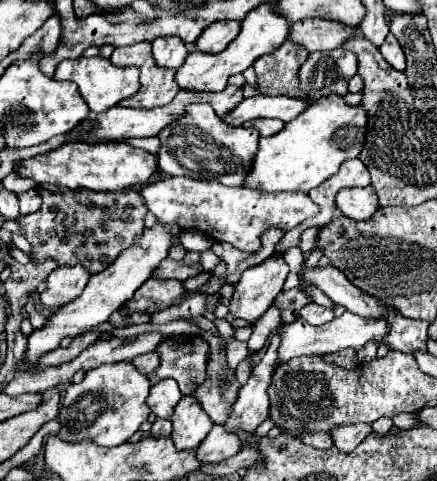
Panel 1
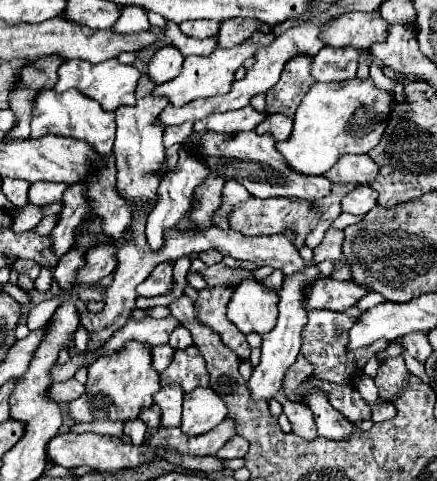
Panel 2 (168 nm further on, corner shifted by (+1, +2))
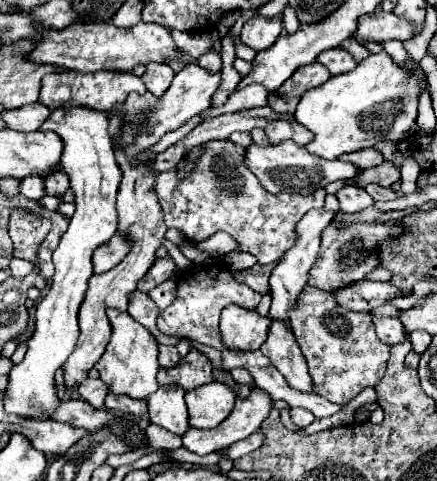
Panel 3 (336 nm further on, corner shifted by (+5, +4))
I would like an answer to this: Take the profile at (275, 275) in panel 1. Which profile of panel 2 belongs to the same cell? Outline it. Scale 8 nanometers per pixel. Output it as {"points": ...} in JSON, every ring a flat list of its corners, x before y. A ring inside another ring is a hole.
{"points":[[242,279,228,303,228,319,242,331,266,333,276,323,278,291,258,279]]}

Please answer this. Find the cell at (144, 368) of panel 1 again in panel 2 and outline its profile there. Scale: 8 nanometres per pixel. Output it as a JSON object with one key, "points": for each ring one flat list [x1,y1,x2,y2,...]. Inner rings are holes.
{"points":[[156,345,152,349,152,367,158,373,164,371,170,365,170,361,172,361,172,353,174,353,174,349,170,345]]}

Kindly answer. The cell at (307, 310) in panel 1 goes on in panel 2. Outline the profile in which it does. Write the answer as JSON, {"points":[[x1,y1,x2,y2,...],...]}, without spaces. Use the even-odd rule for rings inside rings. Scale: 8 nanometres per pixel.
{"points":[[324,309,308,311,308,323,304,327,302,355,314,365,314,375,318,375,320,379,352,385,354,377,358,373,362,373,362,367,366,365,366,361,388,345,388,341,376,341,376,345,370,345,368,349,358,349,358,351,348,353,344,349,344,345,348,341,346,335,348,335,348,329,352,323,356,323,356,319,348,317,346,313,340,313,340,311,324,311]]}

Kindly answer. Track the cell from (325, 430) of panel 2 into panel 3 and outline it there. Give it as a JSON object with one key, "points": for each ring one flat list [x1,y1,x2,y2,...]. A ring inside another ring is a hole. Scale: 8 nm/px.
{"points":[[270,317,268,339,260,347,260,351,284,375,290,387,298,391,312,391,312,379,308,375,306,359,294,339,292,329,284,321]]}

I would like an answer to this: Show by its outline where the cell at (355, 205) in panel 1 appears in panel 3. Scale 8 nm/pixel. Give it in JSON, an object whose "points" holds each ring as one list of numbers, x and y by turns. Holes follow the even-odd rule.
{"points":[[342,187,336,191,336,197,340,201,342,213,358,213,370,205,374,205,374,199,362,189,362,187]]}

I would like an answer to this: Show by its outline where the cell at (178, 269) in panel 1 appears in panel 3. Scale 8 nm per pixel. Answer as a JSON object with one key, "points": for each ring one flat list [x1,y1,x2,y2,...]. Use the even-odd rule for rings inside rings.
{"points":[[256,263,254,267,238,273,236,279,240,279,242,283,248,283,248,287,252,287,254,291,258,291,260,295,268,295,268,293,270,293,268,277,270,277,270,271,272,271,274,267,276,267,276,263,270,263,270,265,260,265,260,263]]}

